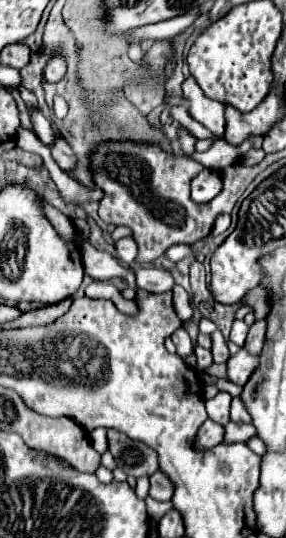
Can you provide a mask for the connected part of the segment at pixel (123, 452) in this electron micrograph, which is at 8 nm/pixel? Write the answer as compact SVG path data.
M108 430L108 450L116 460L116 466L132 478L150 476L158 470L156 452L142 442L130 440L118 430Z

